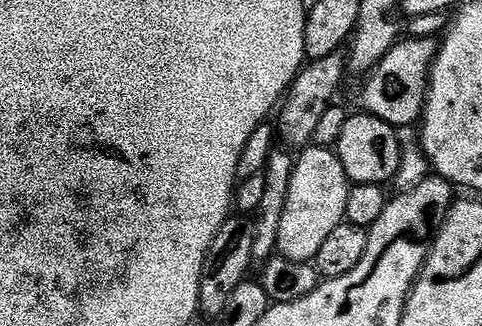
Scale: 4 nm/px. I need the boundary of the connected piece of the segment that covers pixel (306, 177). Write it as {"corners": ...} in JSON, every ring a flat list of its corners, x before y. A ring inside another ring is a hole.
{"corners":[[307,147,295,157,289,195,279,227,278,252,290,261,314,262,325,238,345,221,345,199,349,199,349,182,341,167,338,152,327,147]]}

